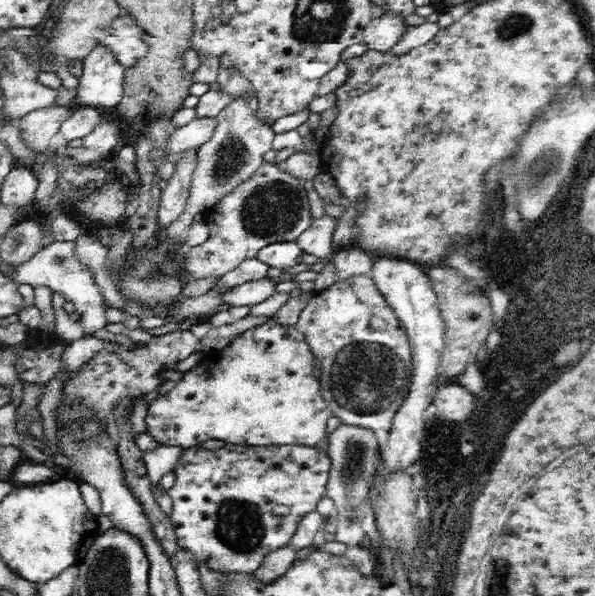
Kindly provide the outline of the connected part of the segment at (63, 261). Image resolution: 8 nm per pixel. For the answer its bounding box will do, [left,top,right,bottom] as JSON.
[16,240,109,335]

